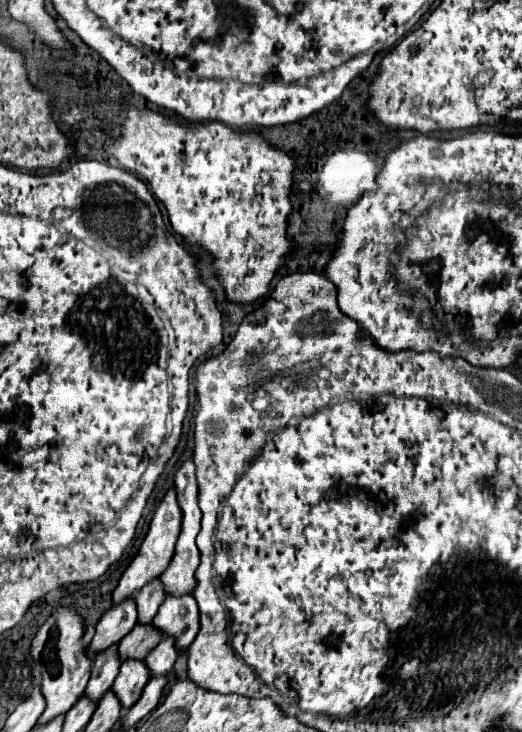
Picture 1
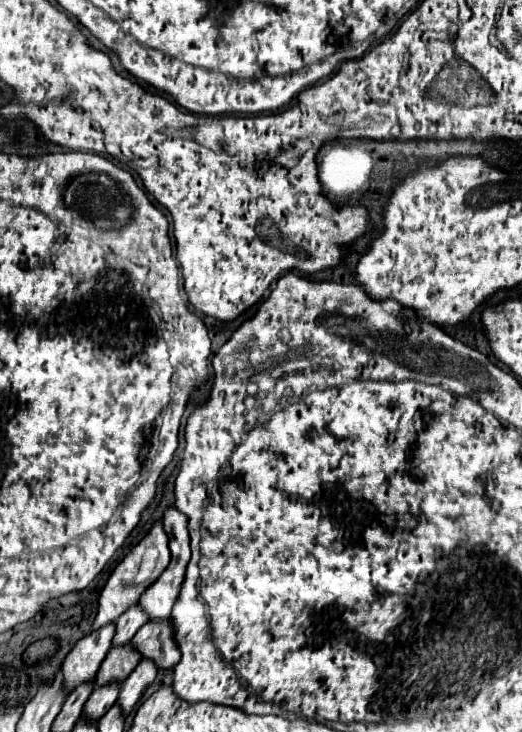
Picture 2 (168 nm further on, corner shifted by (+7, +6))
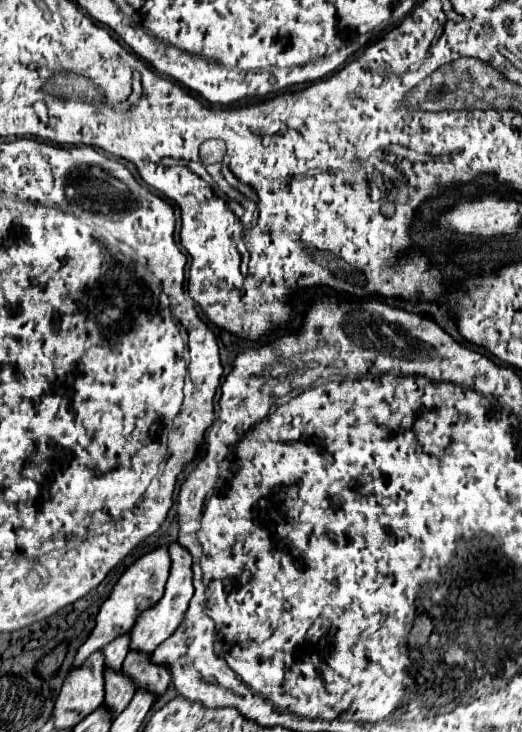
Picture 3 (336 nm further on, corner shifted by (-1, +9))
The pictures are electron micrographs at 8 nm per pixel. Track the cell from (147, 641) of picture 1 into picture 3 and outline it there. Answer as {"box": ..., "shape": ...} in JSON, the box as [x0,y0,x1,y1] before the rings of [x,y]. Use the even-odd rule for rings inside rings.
{"box":[105,667,137,715],"shape":[[[111,667],[105,669],[105,705],[115,715],[119,715],[127,707],[135,691],[137,691],[135,681],[127,677],[123,671],[115,671]]]}

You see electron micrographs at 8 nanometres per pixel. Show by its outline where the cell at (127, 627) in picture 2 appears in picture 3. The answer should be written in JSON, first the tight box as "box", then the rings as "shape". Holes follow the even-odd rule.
{"box":[103,633,129,669],"shape":[[[129,633],[119,635],[117,639],[113,639],[113,641],[103,649],[103,653],[105,653],[105,665],[107,665],[107,667],[121,669],[121,663],[123,663],[123,659],[125,659],[127,651],[129,651]]]}

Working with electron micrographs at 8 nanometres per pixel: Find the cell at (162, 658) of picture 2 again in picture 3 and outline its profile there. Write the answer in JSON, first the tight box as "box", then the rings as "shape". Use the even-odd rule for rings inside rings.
{"box":[123,651,171,695],"shape":[[[129,651],[123,661],[123,669],[131,679],[135,679],[137,685],[151,689],[155,695],[161,695],[171,681],[169,665],[153,663],[151,655],[143,651]]]}

